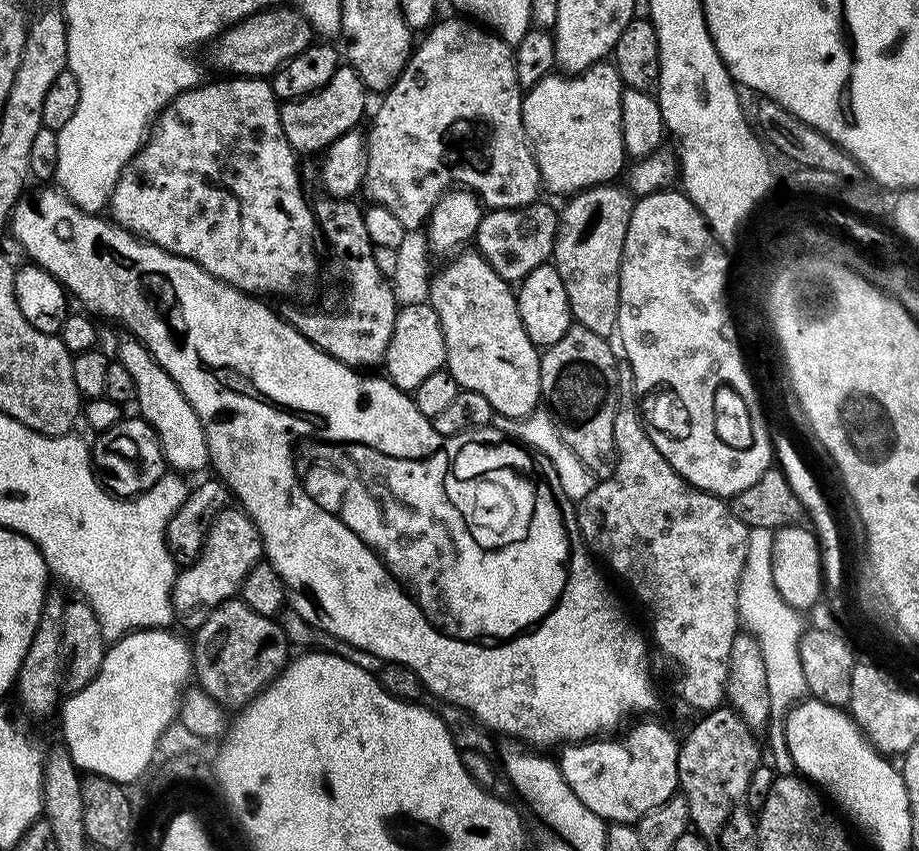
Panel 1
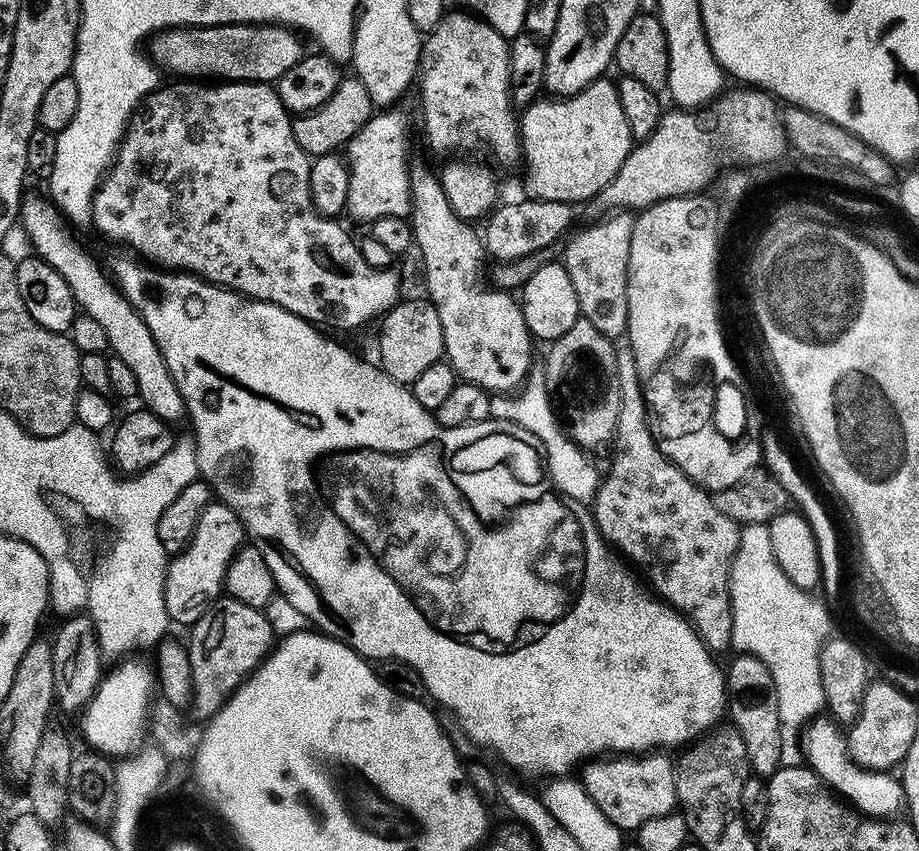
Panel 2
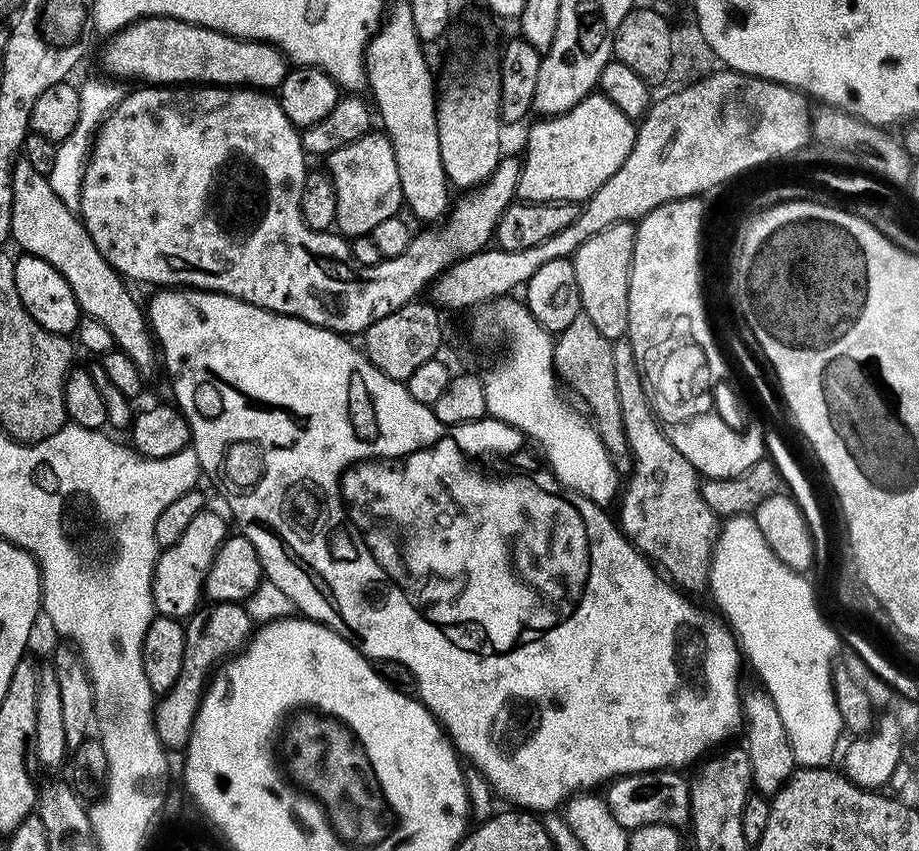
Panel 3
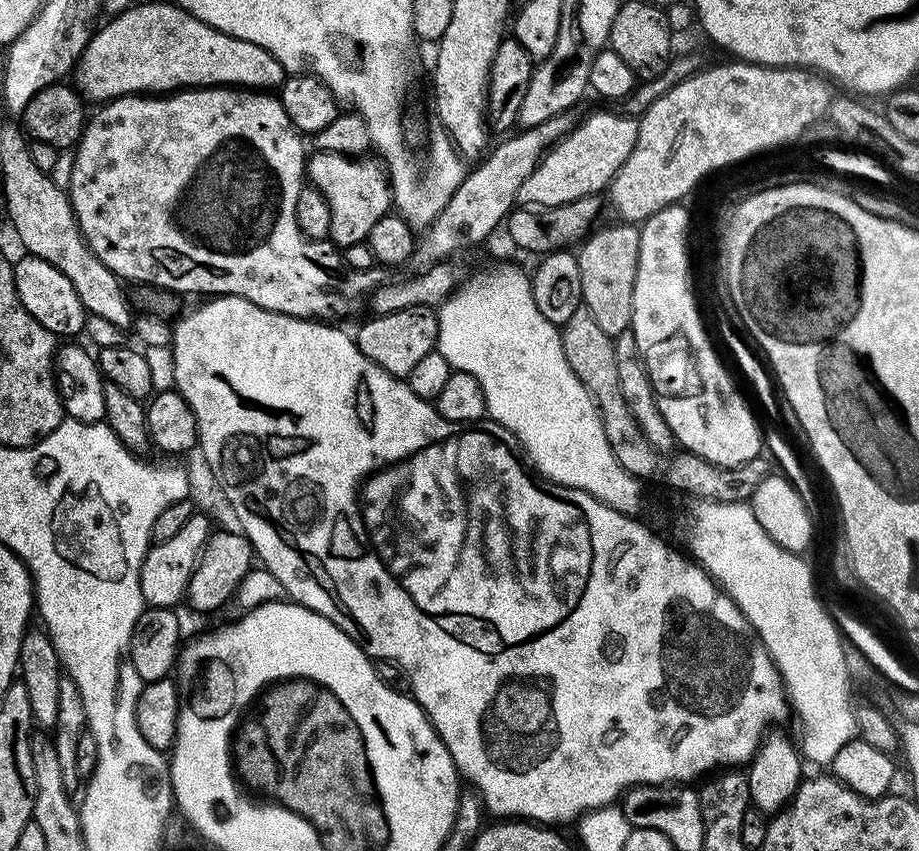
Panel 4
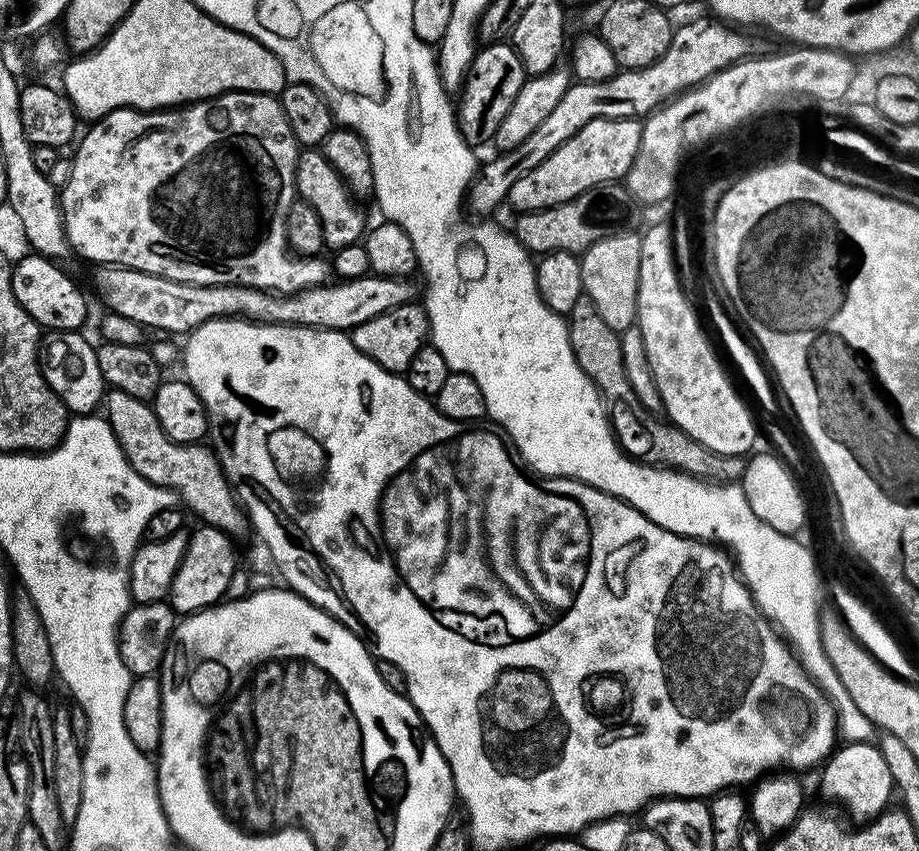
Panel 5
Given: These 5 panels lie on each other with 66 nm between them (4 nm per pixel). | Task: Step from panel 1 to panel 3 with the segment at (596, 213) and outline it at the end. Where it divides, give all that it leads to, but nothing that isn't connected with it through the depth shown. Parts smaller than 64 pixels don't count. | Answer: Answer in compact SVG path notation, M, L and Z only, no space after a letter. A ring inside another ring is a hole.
M625 222L612 224L602 234L594 234L594 238L586 238L578 246L575 256L571 257L574 274L578 277L578 294L583 315L594 322L594 326L605 338L610 341L623 340L628 334L630 322L630 274L632 273L632 255L634 254L634 238L636 237L636 224Z

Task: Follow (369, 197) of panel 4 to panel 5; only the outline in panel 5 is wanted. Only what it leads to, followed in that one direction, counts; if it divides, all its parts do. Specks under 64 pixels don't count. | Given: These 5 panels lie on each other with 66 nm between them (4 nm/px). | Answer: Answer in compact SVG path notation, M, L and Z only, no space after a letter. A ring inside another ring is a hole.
M301 151L300 159L296 162L296 190L299 199L318 214L322 222L324 243L329 249L339 250L361 243L366 232L364 216L360 213L359 206L352 204L353 197L348 185L336 173L336 167L324 157L323 151Z

